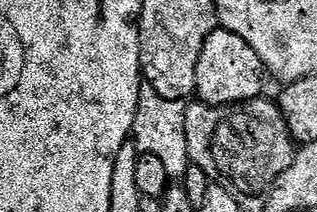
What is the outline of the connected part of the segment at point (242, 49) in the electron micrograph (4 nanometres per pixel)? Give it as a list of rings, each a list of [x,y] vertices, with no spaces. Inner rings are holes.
[[[219,26],[204,42],[200,54],[199,66],[196,67],[196,96],[201,103],[217,108],[225,108],[228,104],[243,104],[245,100],[256,100],[263,95],[262,76],[262,59],[256,50],[252,50],[244,38],[236,38],[236,34]]]

